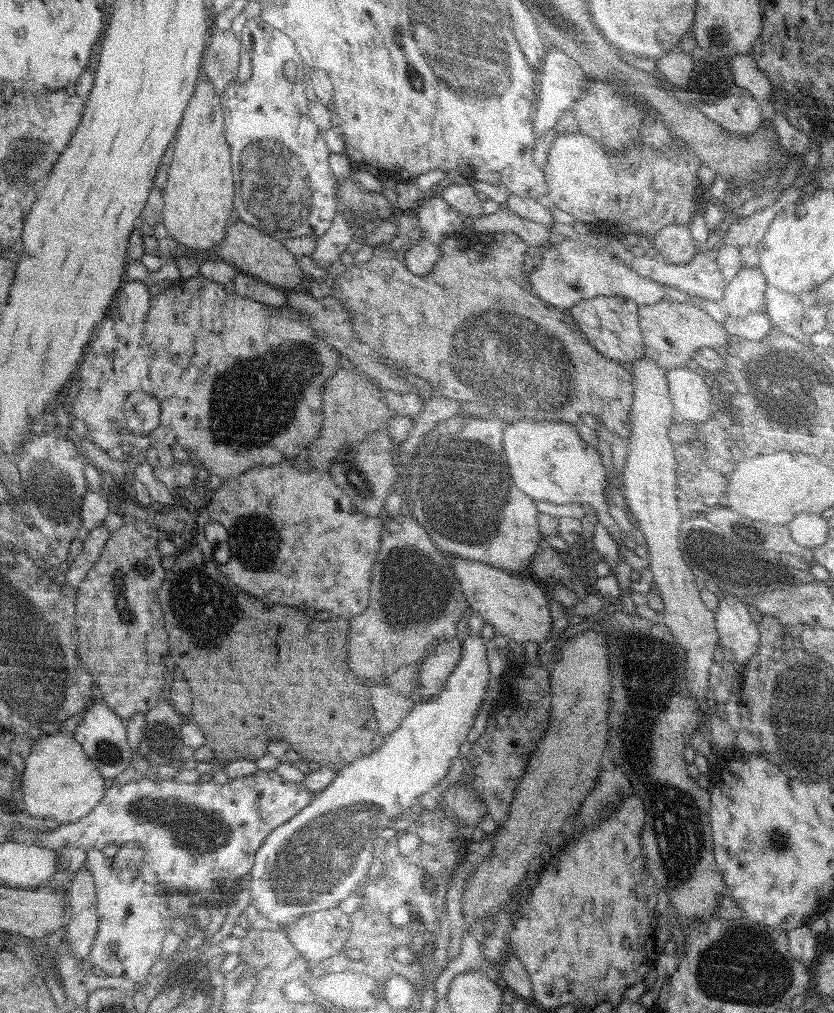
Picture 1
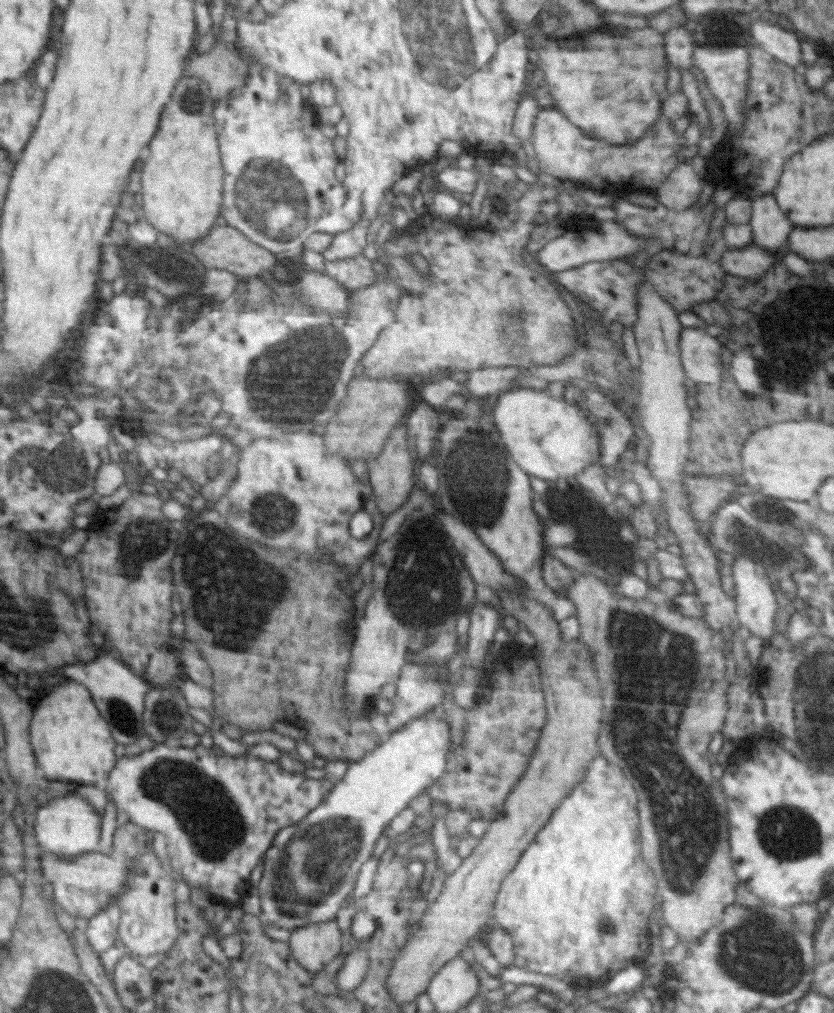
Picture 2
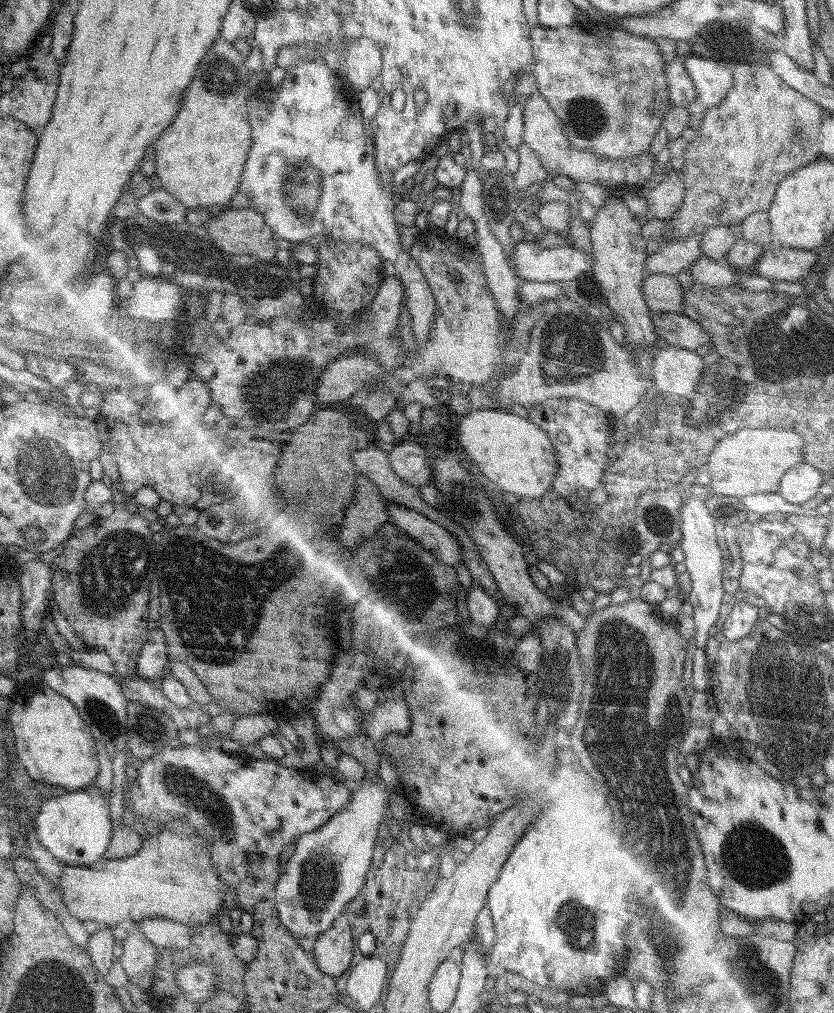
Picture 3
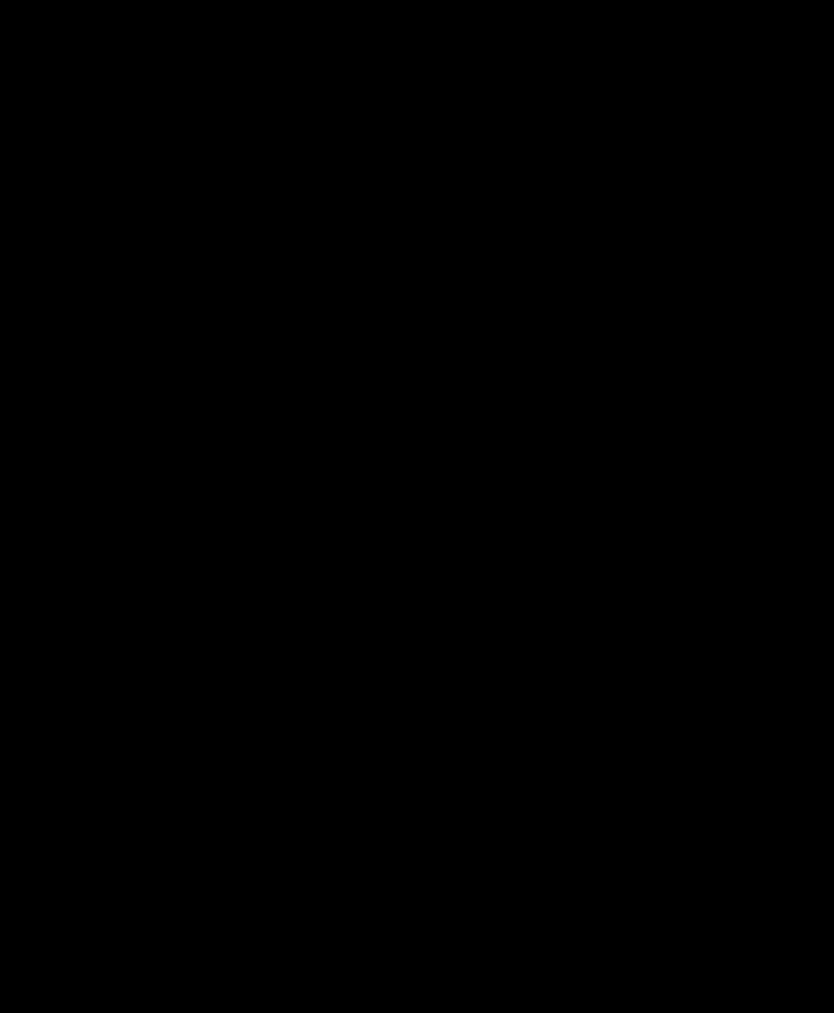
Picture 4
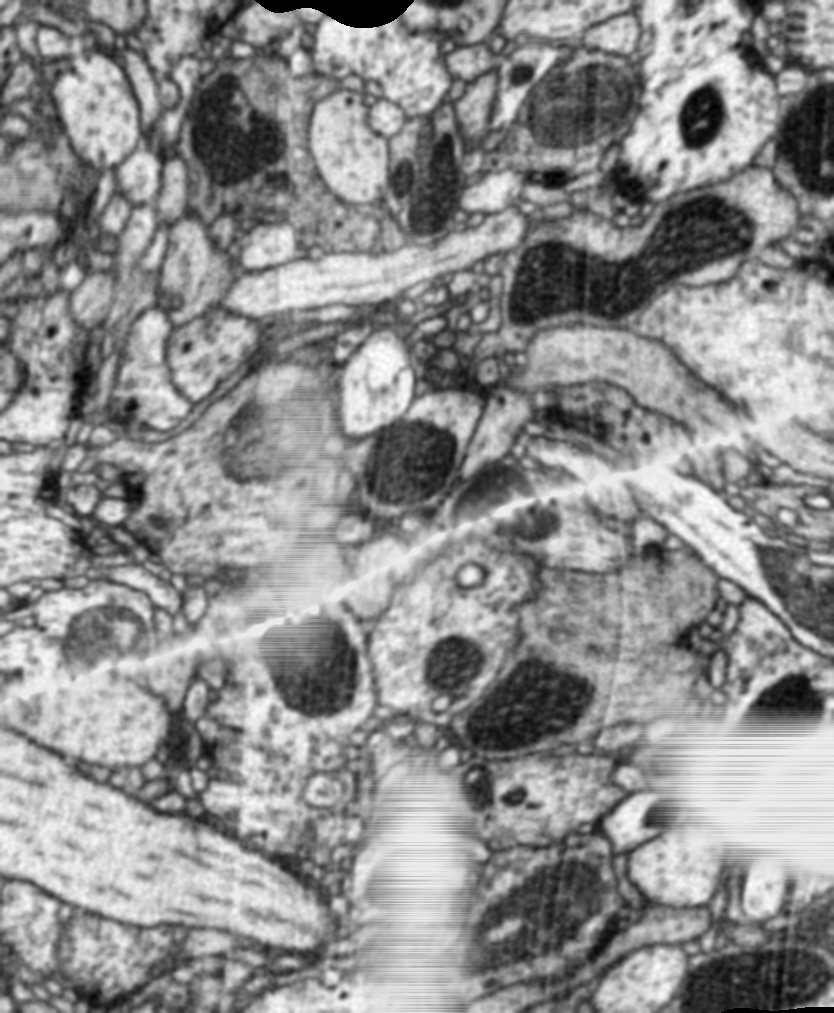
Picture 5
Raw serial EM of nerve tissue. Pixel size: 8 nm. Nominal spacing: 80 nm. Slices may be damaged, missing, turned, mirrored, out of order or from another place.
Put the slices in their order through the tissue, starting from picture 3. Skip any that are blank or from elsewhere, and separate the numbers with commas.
3, 2, 5, 1

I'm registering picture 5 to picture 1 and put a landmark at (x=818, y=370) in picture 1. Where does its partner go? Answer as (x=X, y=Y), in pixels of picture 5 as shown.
(x=217, y=94)

